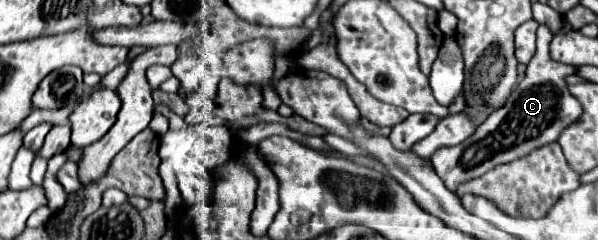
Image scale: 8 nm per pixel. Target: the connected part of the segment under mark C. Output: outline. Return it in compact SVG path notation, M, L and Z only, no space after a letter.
M539 27L537 29L537 51L531 63L527 65L525 79L515 85L507 103L495 113L491 113L487 121L483 121L469 139L453 147L443 147L435 151L435 155L431 157L435 173L443 179L449 191L455 193L455 189L461 183L481 177L483 173L491 171L493 167L501 163L509 163L513 159L525 157L529 151L545 143L557 141L559 133L581 115L581 105L571 97L567 83L565 83L565 77L571 73L577 73L579 67L563 65L549 57L551 37L553 35L547 27Z

